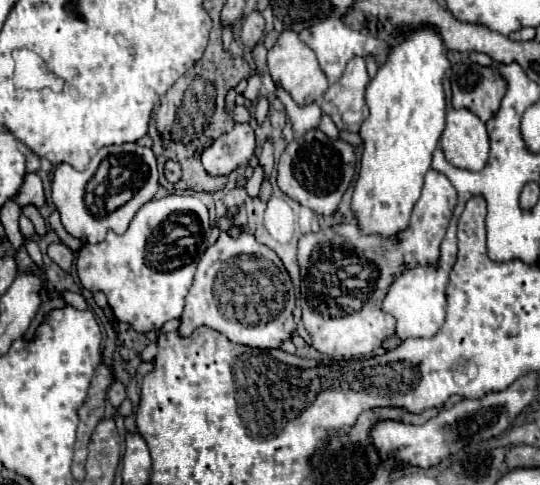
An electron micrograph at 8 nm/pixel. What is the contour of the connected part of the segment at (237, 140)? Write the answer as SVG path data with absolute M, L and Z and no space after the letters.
M235 124L235 128L219 136L211 148L203 152L203 168L209 176L227 176L239 166L247 166L255 154L255 134L249 124Z

